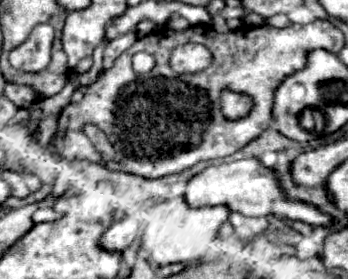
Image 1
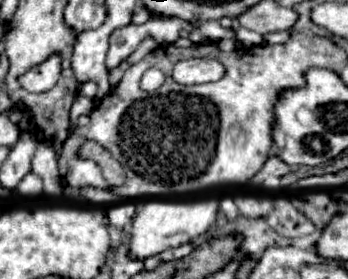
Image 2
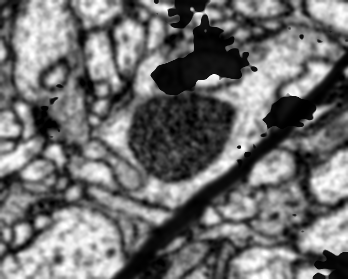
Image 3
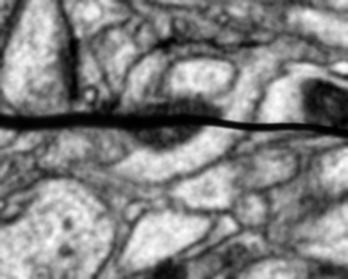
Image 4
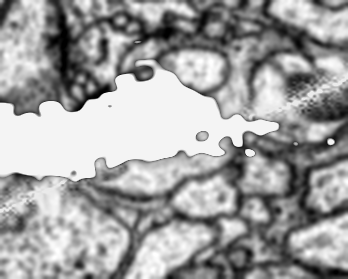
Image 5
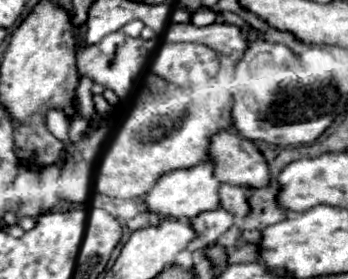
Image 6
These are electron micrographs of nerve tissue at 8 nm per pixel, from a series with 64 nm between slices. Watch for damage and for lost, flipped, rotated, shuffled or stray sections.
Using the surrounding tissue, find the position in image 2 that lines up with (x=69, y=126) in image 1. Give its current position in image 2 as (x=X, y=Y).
(x=76, y=147)

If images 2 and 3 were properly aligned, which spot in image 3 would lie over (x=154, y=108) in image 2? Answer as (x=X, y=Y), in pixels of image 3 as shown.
(x=166, y=109)

